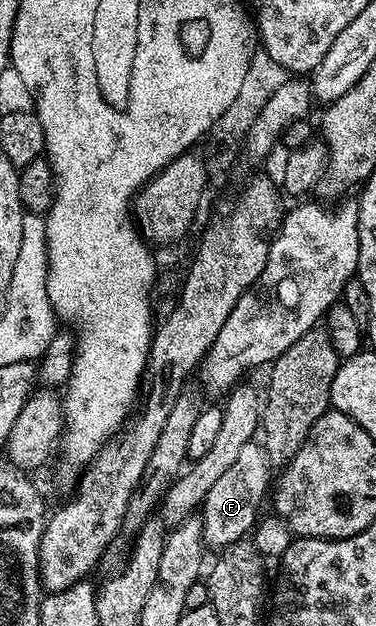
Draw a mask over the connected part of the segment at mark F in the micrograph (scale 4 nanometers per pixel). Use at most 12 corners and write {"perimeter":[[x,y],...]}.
{"perimeter":[[249,441],[200,505],[215,551],[252,534],[271,489],[264,444]]}

